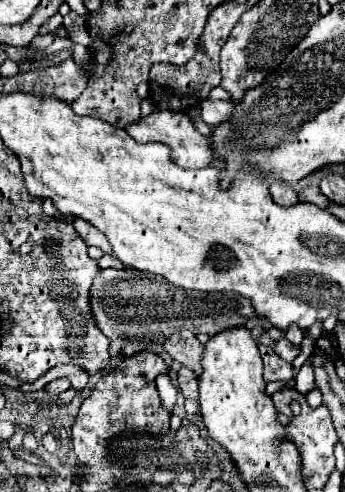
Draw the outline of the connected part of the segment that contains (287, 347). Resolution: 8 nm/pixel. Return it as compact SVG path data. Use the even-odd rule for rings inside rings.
M281 339L281 341L277 341L275 353L277 353L279 357L283 357L285 361L293 363L293 361L299 357L299 353L301 353L301 345L293 345L291 341L287 341L287 339Z

